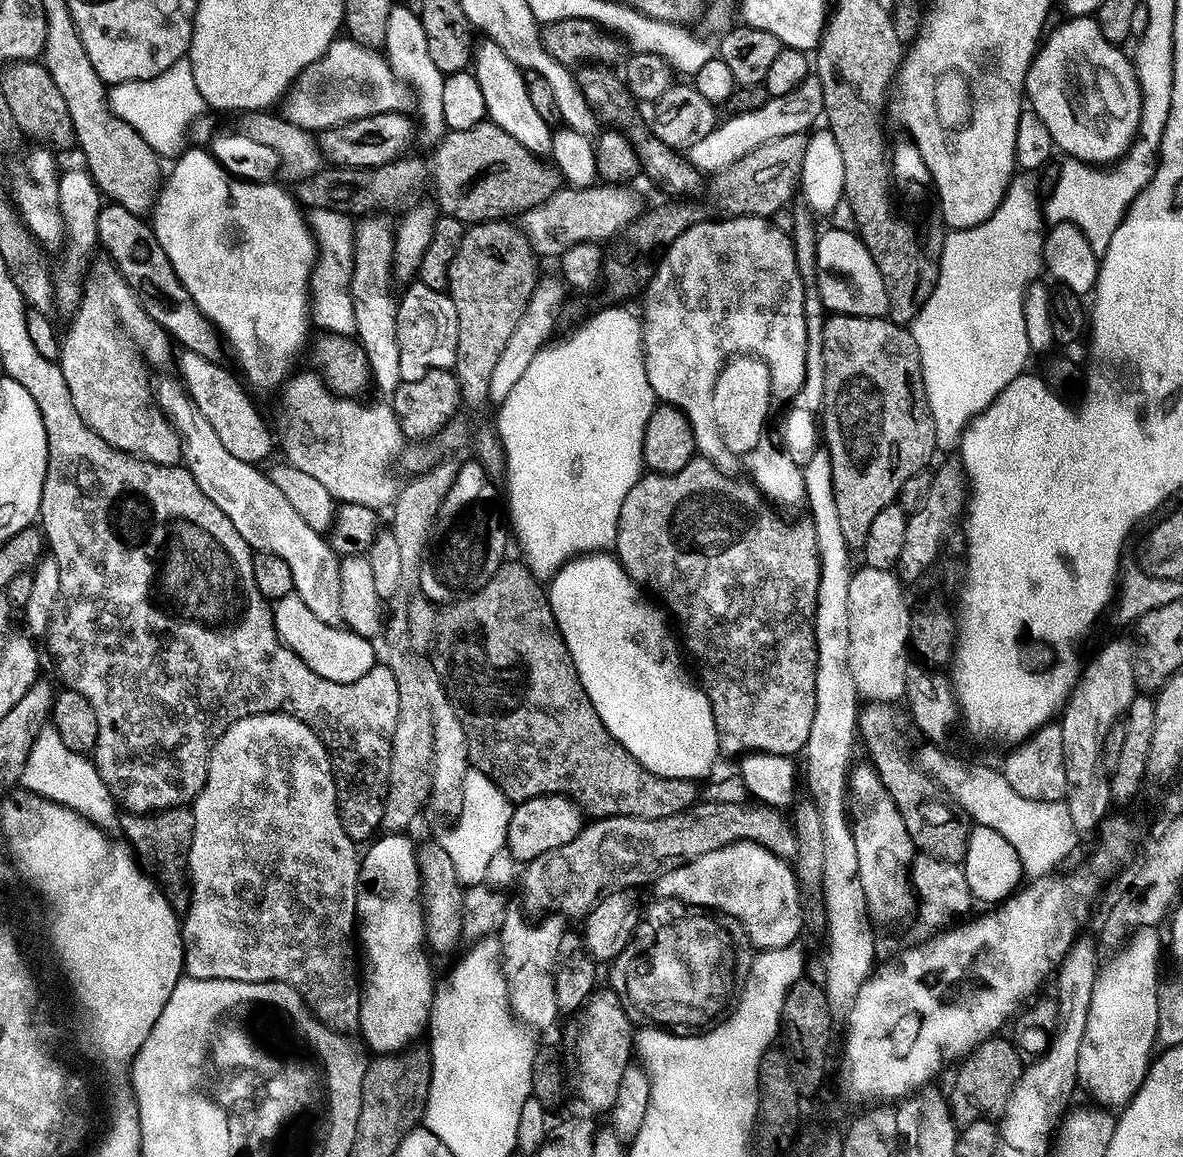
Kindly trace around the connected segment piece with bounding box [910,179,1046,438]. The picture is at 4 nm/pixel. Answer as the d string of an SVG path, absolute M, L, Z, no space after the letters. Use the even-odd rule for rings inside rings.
M1013 179L996 208L981 224L957 227L938 248L938 271L920 311L910 322L910 331L920 355L924 396L932 415L937 437L963 436L964 429L977 412L984 411L996 395L1025 371L1030 349L1023 321L1023 302L1030 280L1028 275L1041 263L1044 250L1045 221L1042 206L1036 202L1032 180Z

